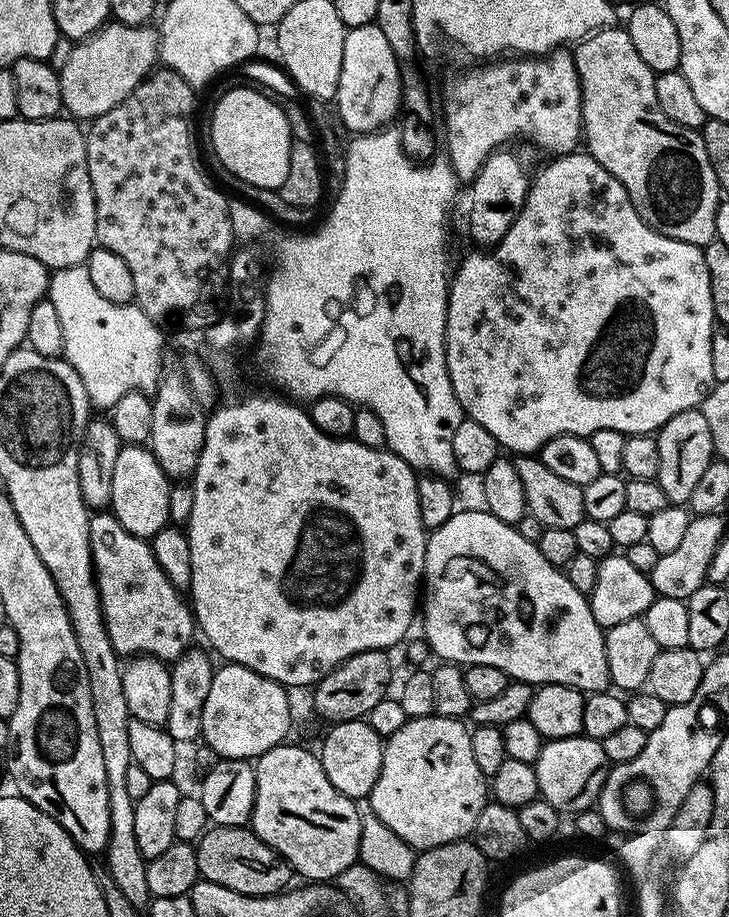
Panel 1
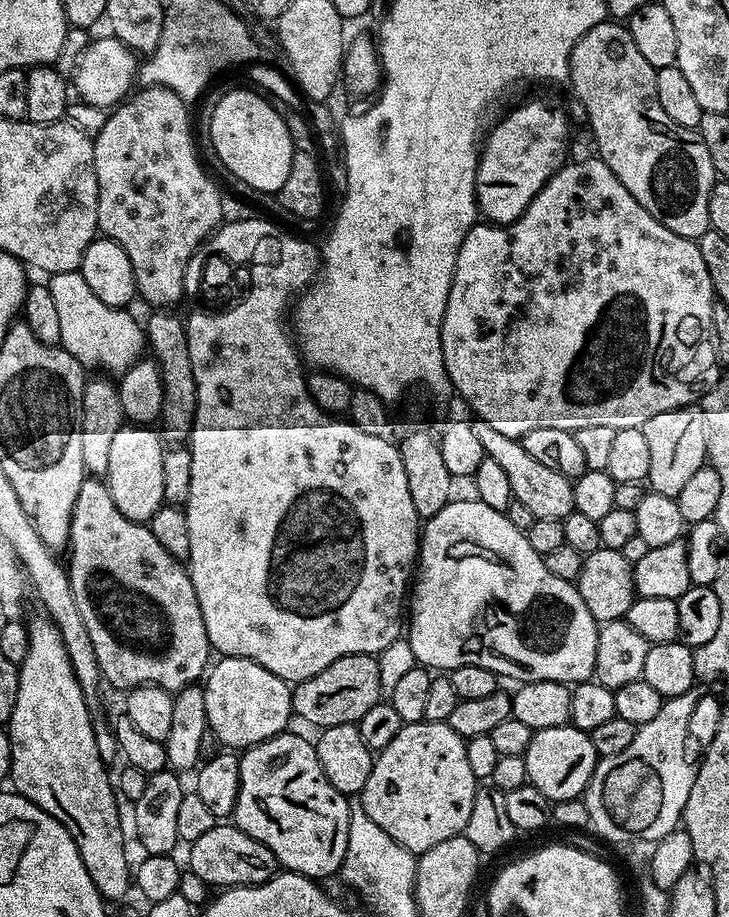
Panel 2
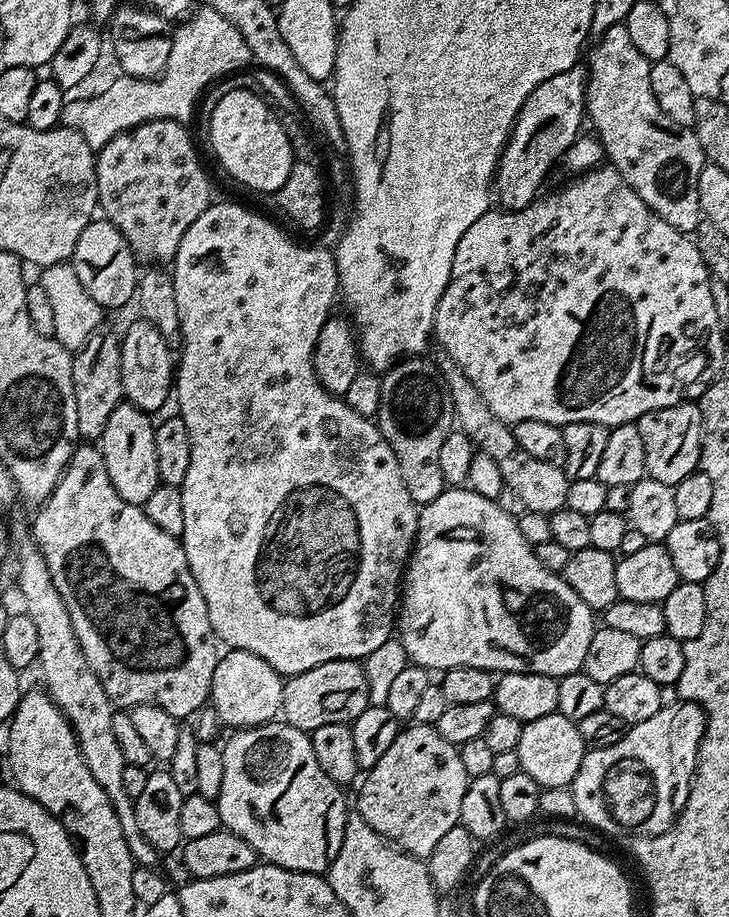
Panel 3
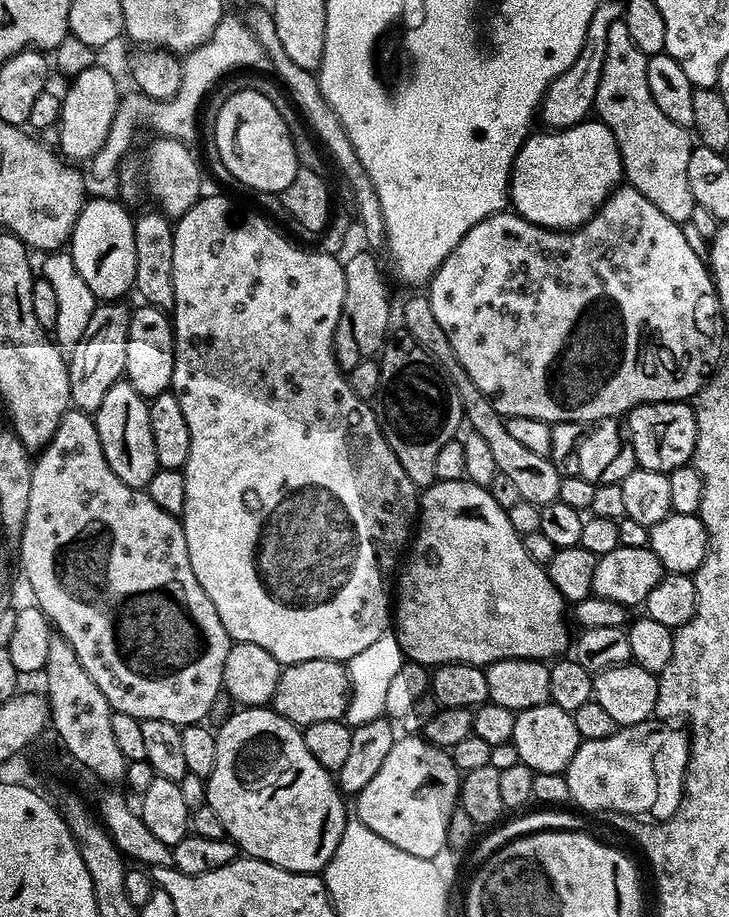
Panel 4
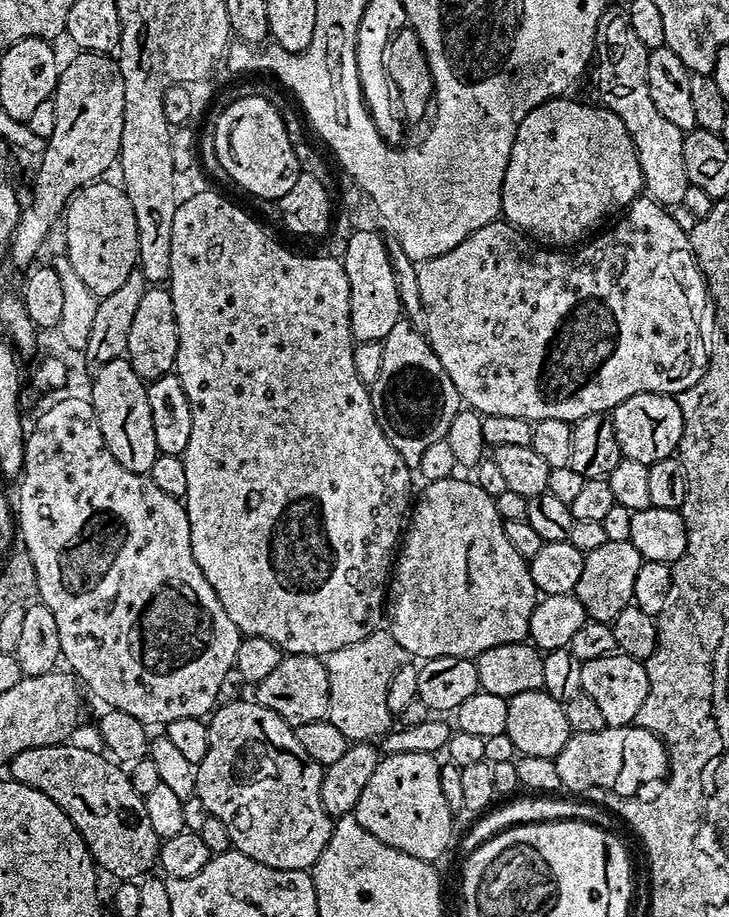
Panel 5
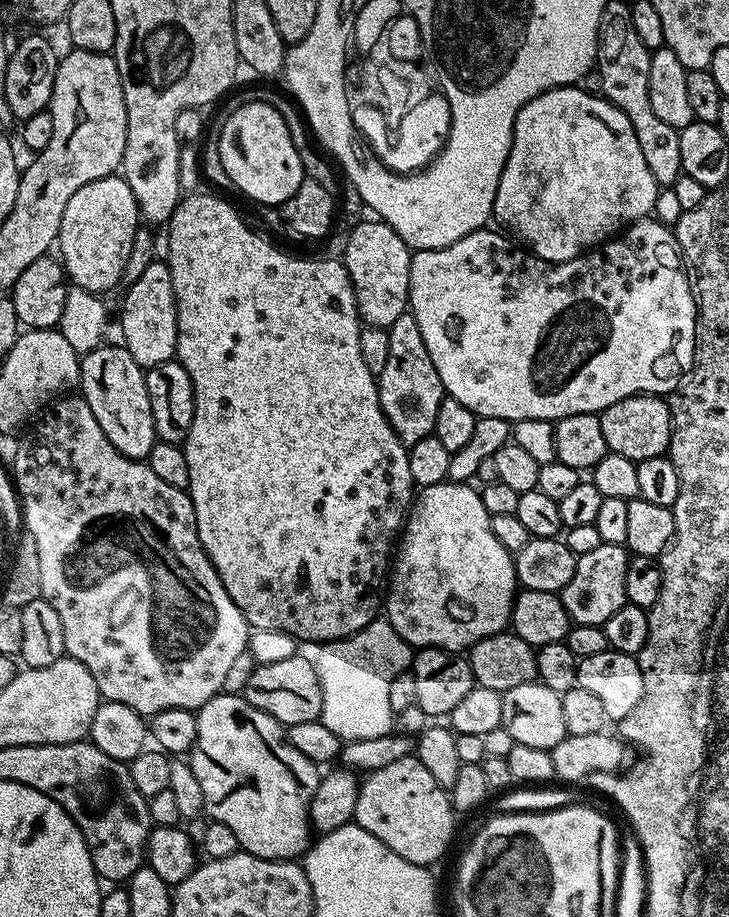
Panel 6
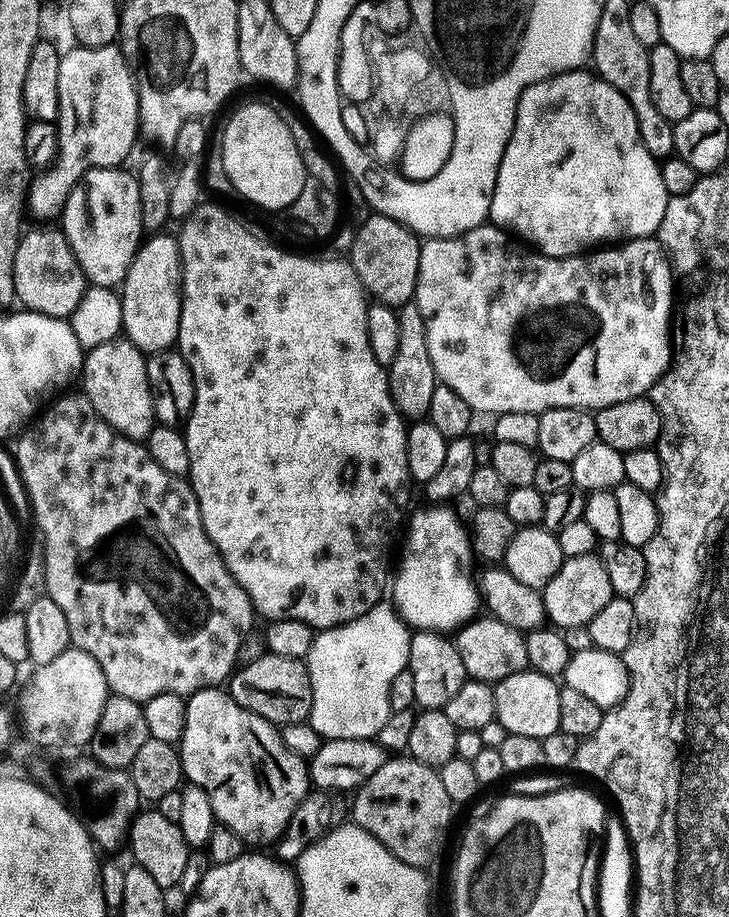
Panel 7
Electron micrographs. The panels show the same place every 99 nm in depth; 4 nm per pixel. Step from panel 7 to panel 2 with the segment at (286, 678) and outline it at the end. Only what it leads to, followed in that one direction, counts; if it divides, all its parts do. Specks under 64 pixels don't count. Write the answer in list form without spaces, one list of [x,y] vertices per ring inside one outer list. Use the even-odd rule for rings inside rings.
[[[354,654],[338,658],[338,662],[330,662],[322,674],[309,680],[301,680],[292,688],[292,711],[301,716],[316,730],[343,724],[359,725],[362,714],[370,710],[370,706],[381,703],[380,662],[375,655]]]

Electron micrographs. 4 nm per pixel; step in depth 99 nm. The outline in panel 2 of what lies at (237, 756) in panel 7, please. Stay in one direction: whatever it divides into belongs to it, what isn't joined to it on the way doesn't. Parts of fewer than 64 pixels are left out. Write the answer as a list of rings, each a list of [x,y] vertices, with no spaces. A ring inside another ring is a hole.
[[[292,730],[279,732],[266,742],[258,742],[252,748],[243,749],[240,756],[240,789],[236,795],[234,823],[250,838],[262,842],[276,856],[287,871],[300,872],[304,876],[336,876],[348,851],[348,802],[345,796],[322,774],[316,745],[311,739],[303,740]]]

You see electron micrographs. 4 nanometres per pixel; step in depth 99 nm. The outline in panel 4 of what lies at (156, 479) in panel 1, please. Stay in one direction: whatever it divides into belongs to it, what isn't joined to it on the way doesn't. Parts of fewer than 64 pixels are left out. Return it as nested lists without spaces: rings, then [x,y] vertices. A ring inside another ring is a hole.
[[[121,378],[117,384],[110,386],[106,398],[102,398],[102,406],[98,406],[94,419],[98,438],[102,442],[102,454],[106,454],[110,470],[114,470],[126,486],[147,489],[158,467],[154,454],[154,434],[150,434],[148,400],[140,396],[127,379]]]

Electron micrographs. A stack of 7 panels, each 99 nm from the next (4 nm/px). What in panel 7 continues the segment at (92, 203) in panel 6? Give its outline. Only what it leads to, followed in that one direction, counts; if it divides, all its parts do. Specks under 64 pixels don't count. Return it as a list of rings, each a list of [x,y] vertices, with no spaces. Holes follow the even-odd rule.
[[[123,167],[92,168],[74,186],[64,204],[62,213],[62,231],[68,239],[68,245],[74,250],[74,258],[78,258],[78,266],[84,272],[84,279],[89,285],[98,288],[115,289],[123,285],[126,274],[136,257],[136,251],[142,243],[140,227],[140,181],[135,175],[123,172]]]

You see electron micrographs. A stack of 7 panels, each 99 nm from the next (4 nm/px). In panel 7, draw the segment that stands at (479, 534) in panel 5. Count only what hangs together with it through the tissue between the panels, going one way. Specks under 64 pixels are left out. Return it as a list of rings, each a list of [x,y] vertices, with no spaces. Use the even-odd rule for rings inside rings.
[[[428,506],[425,512],[411,513],[406,524],[408,541],[404,544],[404,553],[400,556],[400,565],[395,565],[394,575],[390,580],[390,600],[409,629],[422,632],[452,634],[467,624],[477,615],[476,607],[481,607],[477,585],[468,577],[468,567],[474,561],[474,552],[470,547],[470,536],[460,525],[460,520],[448,506]]]

